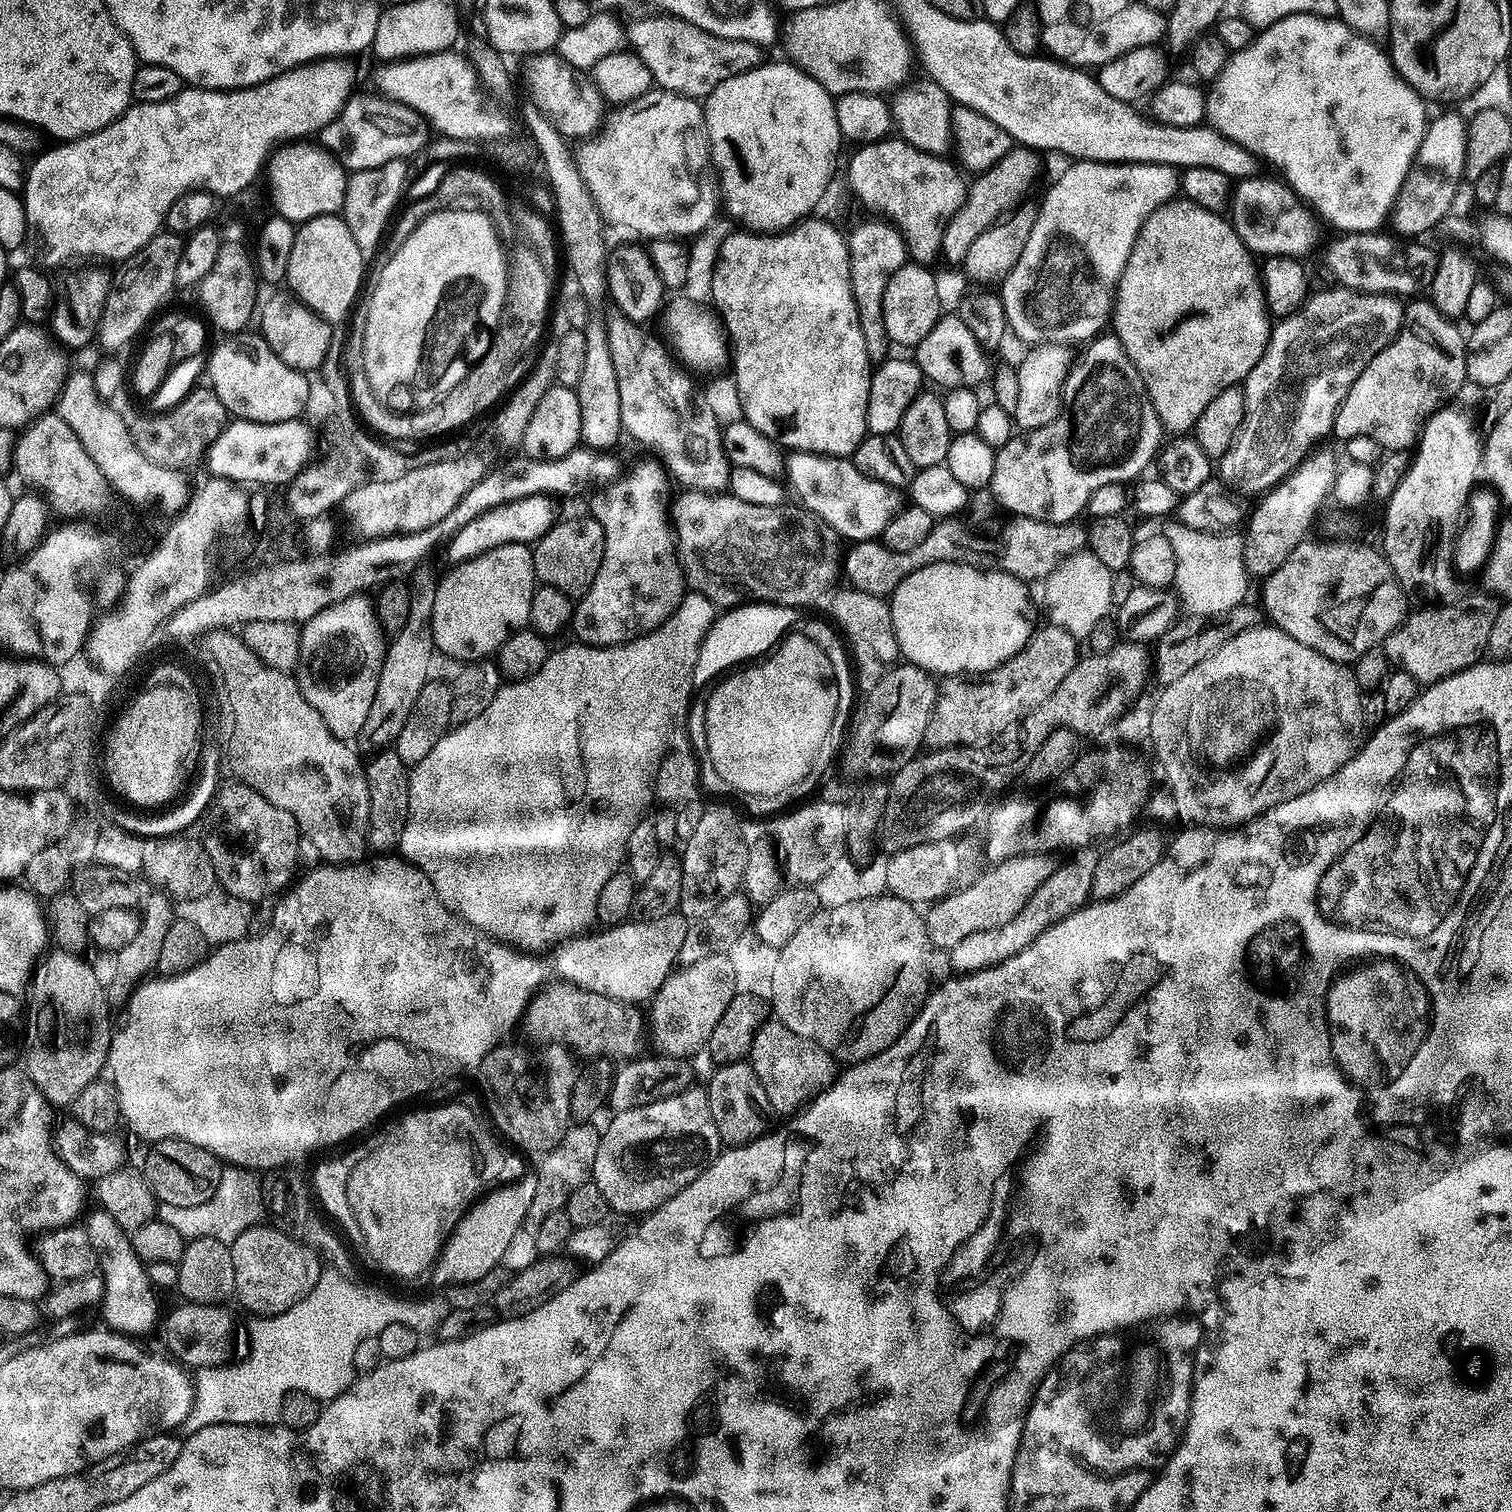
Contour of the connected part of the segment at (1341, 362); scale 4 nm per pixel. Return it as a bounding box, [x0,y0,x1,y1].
[1218,287,1404,494]

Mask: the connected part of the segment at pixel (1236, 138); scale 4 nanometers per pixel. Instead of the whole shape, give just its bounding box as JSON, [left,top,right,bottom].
[1204,12,1430,233]

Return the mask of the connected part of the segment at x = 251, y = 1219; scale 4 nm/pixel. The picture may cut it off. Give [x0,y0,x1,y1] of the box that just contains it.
[158,1166,262,1245]

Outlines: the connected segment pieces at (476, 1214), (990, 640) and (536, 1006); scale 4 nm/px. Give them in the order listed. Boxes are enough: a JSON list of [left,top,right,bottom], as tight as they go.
[[434,1174,538,1286],[890,564,1032,678],[522,982,640,1058]]

